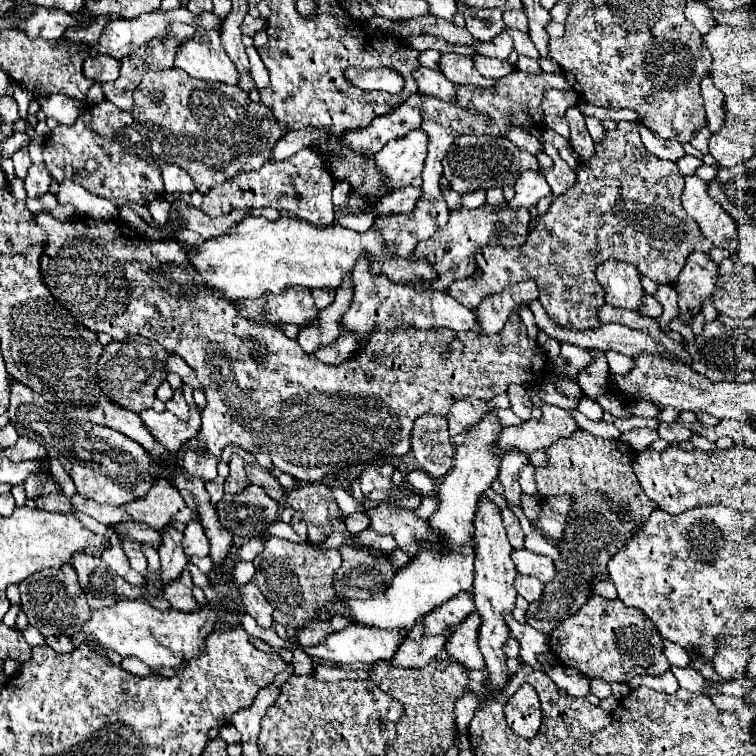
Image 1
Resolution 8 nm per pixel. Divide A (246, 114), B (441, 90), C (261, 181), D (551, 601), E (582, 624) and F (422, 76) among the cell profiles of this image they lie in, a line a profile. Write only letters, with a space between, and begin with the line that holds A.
A
B F
C
D
E

